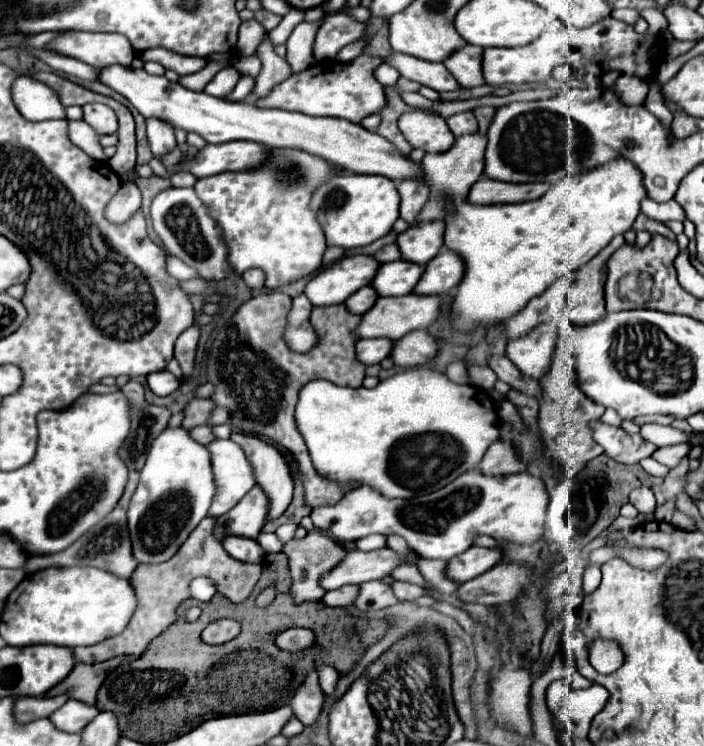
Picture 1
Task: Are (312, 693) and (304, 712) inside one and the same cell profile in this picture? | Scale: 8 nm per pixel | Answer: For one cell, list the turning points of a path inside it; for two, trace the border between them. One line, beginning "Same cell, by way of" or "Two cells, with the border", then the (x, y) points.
Same cell, by way of (303, 700)

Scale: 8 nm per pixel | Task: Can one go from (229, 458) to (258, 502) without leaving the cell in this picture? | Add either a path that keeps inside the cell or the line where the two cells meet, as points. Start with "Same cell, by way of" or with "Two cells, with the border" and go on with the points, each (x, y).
Two cells, with the border (217, 518), (221, 517), (222, 515), (225, 515), (226, 513), (229, 513), (230, 509), (233, 509), (246, 496), (246, 493), (249, 493), (257, 484)

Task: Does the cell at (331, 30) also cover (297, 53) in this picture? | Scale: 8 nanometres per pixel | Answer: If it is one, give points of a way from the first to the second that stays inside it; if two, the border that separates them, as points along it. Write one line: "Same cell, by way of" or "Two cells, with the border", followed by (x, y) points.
Two cells, with the border (316, 61), (314, 59), (314, 54), (312, 53), (312, 47), (314, 46), (314, 41), (317, 37), (317, 32), (323, 25), (323, 20)

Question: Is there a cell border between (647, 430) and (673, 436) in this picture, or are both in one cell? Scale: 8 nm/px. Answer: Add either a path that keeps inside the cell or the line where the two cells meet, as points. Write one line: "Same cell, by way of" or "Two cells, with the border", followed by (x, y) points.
Same cell, by way of (660, 436)

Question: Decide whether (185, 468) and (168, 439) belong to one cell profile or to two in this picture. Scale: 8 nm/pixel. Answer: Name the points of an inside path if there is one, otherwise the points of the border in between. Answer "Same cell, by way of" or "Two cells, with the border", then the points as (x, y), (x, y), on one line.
Same cell, by way of (187, 450)

